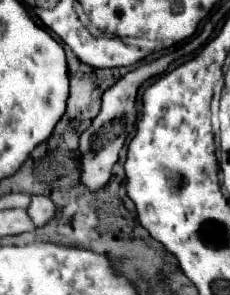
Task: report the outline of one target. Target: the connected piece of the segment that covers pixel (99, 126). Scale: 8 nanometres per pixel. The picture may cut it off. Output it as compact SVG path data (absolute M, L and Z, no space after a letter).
M170 54L162 56L158 60L146 62L146 64L138 66L136 70L128 72L126 76L122 76L110 90L104 92L100 114L94 118L90 128L86 132L82 132L82 136L80 136L80 154L82 154L80 184L86 190L96 192L96 190L100 190L100 188L104 188L108 184L108 180L112 176L112 166L118 160L118 152L124 146L126 136L132 132L132 128L136 124L136 108L134 108L134 104L136 104L136 94L138 94L140 84L146 82L148 78L156 76L156 74L162 74L168 68L170 62L172 62Z

